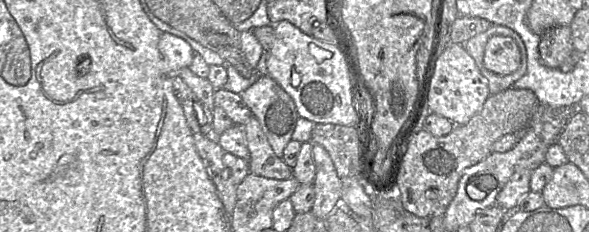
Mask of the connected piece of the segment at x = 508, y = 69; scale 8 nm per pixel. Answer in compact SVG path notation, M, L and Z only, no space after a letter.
M493 35L486 43L483 62L489 71L502 76L509 75L520 67L520 50L513 38Z

